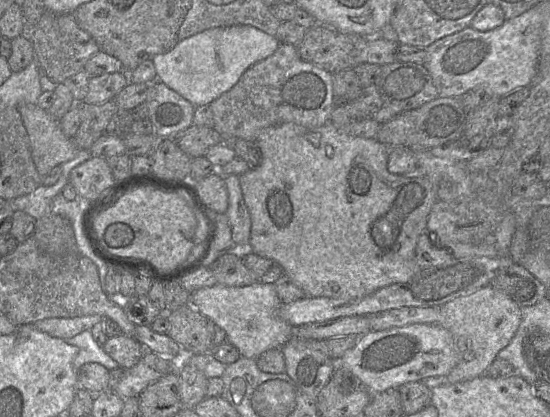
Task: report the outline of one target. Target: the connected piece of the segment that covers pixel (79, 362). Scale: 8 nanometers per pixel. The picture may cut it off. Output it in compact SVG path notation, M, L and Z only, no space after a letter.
M85 330L64 340L68 344L78 347L78 354L73 361L76 371L86 363L100 363L109 370L119 367L119 364L104 350L104 347L94 340L91 330Z

